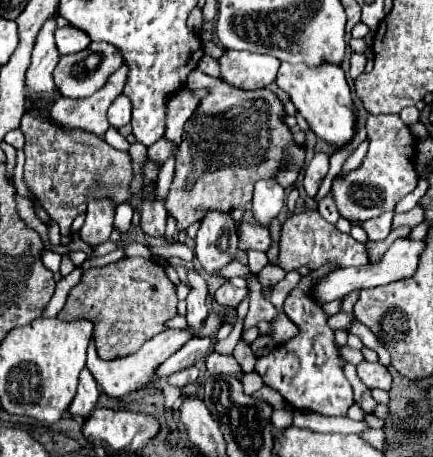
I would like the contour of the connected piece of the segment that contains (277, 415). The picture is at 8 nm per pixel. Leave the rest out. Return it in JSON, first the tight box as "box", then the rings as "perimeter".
{"box":[270,409,292,431],"perimeter":[[[278,409],[278,411],[272,413],[270,421],[272,421],[272,425],[274,425],[276,431],[282,431],[282,429],[286,429],[286,427],[292,425],[292,413],[284,411],[284,409]]]}

